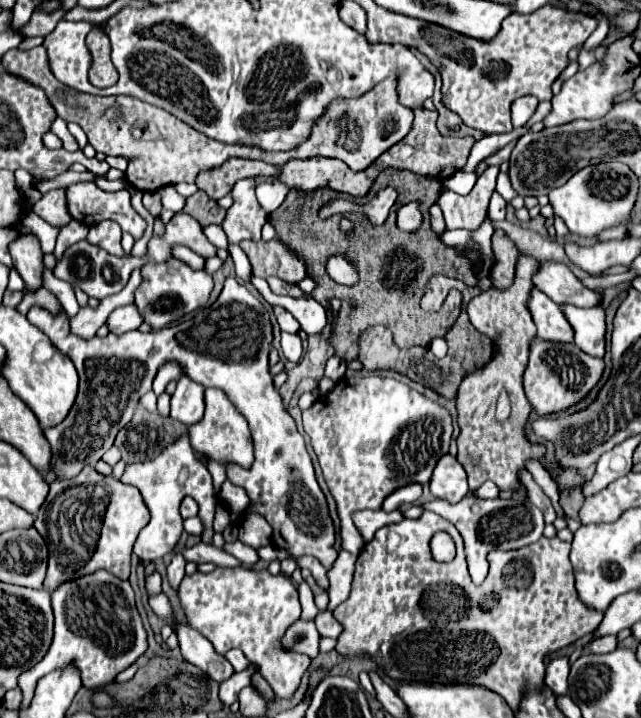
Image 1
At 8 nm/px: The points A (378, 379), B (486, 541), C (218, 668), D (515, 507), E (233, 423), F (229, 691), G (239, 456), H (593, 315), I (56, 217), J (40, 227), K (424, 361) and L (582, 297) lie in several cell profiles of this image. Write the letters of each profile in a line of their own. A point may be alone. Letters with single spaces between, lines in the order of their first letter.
A
B D
C
E G
F
H
I
J
K
L

